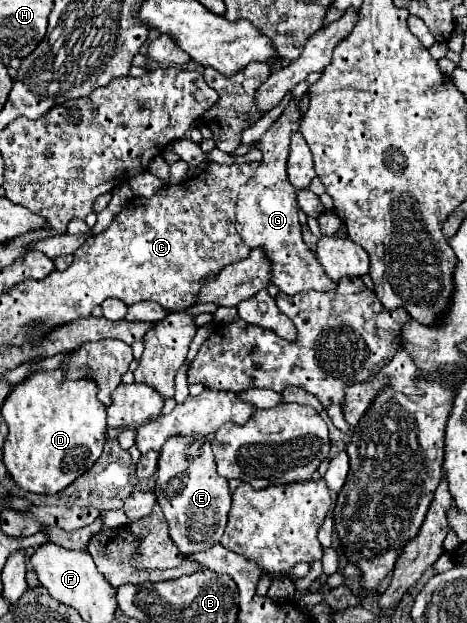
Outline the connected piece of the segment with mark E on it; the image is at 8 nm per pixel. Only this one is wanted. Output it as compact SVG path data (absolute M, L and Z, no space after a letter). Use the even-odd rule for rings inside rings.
M178 434L166 440L158 458L154 494L170 526L170 536L178 546L214 546L220 542L230 512L230 486L216 472L206 436Z

